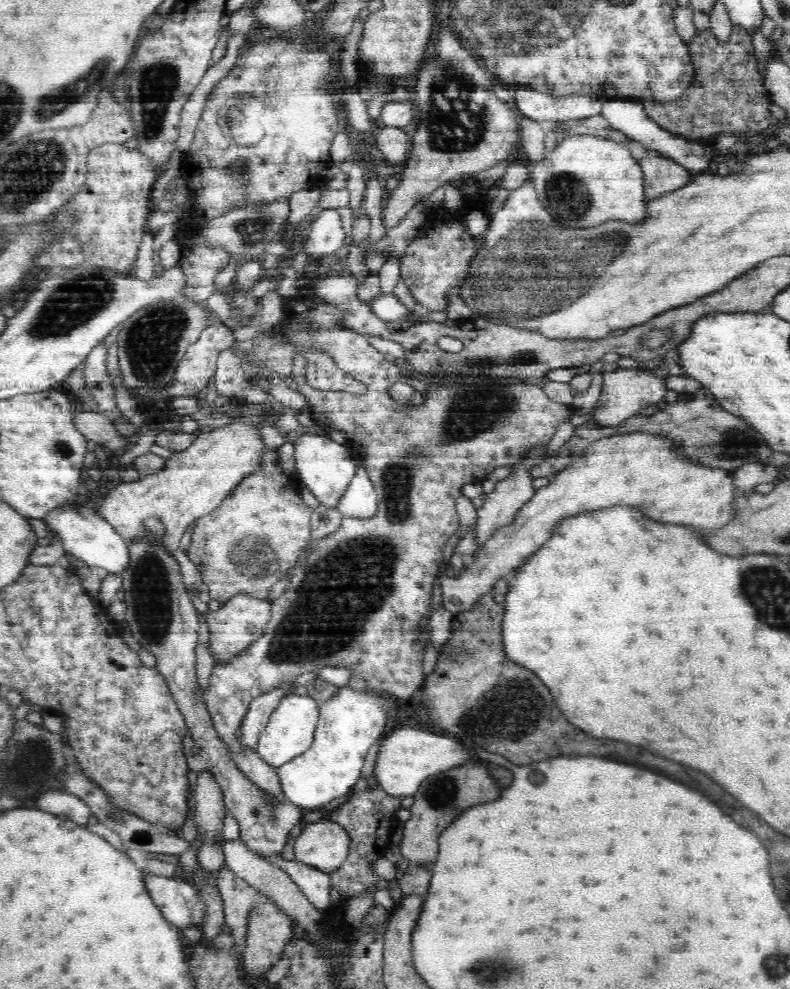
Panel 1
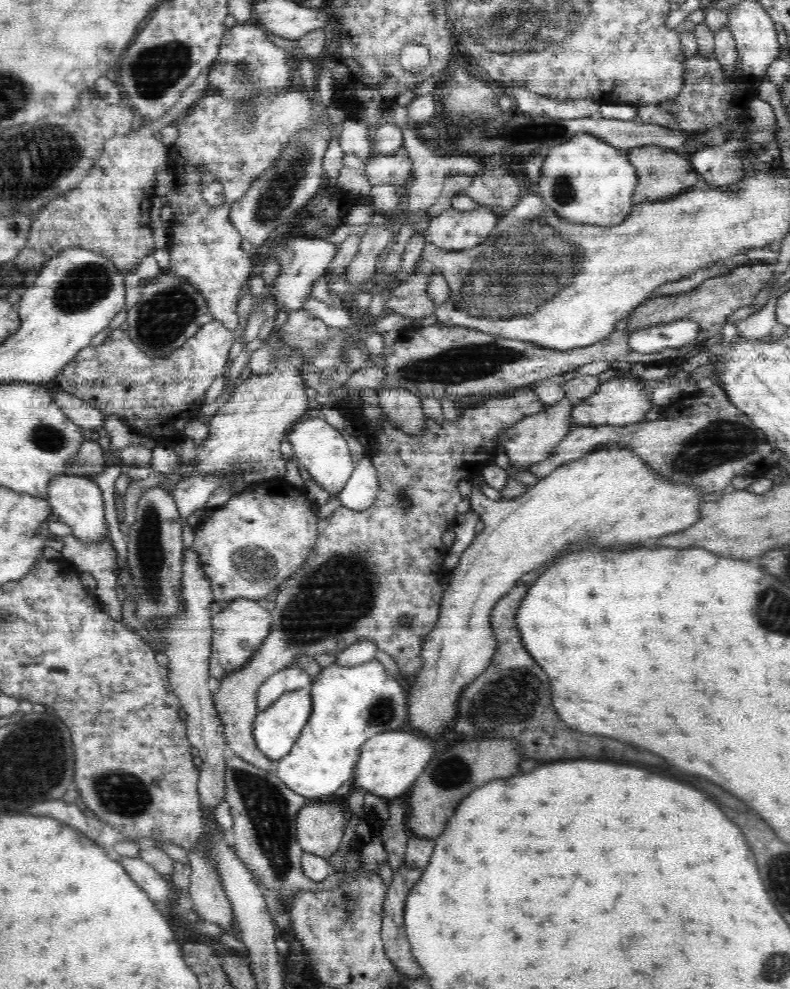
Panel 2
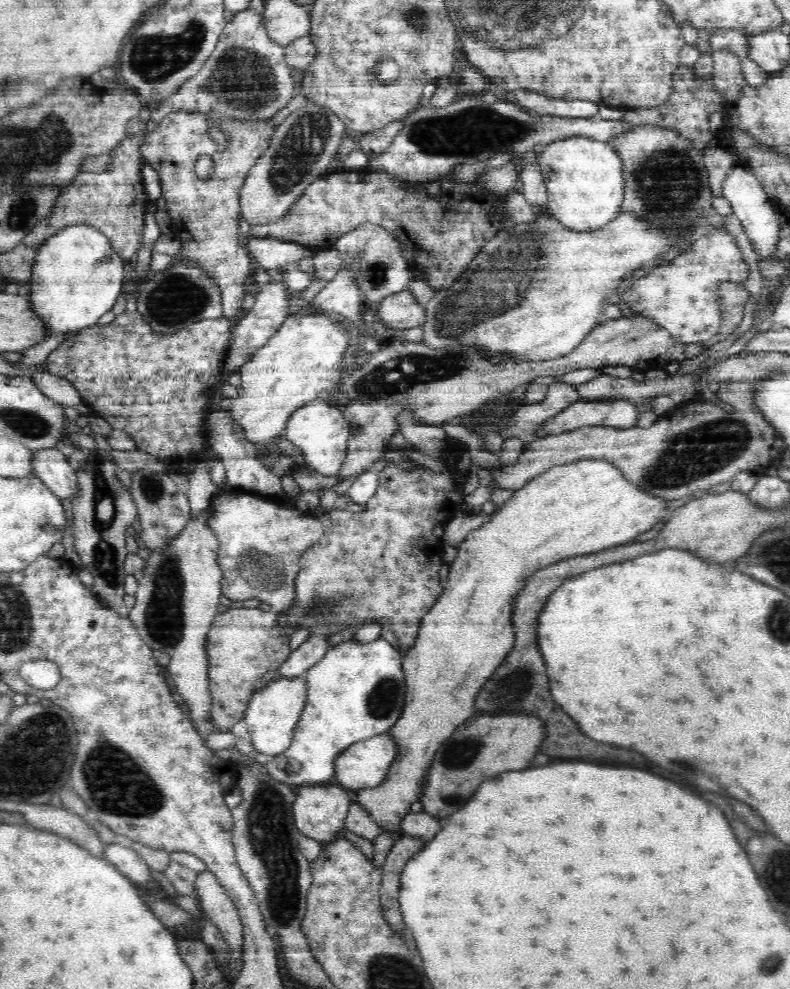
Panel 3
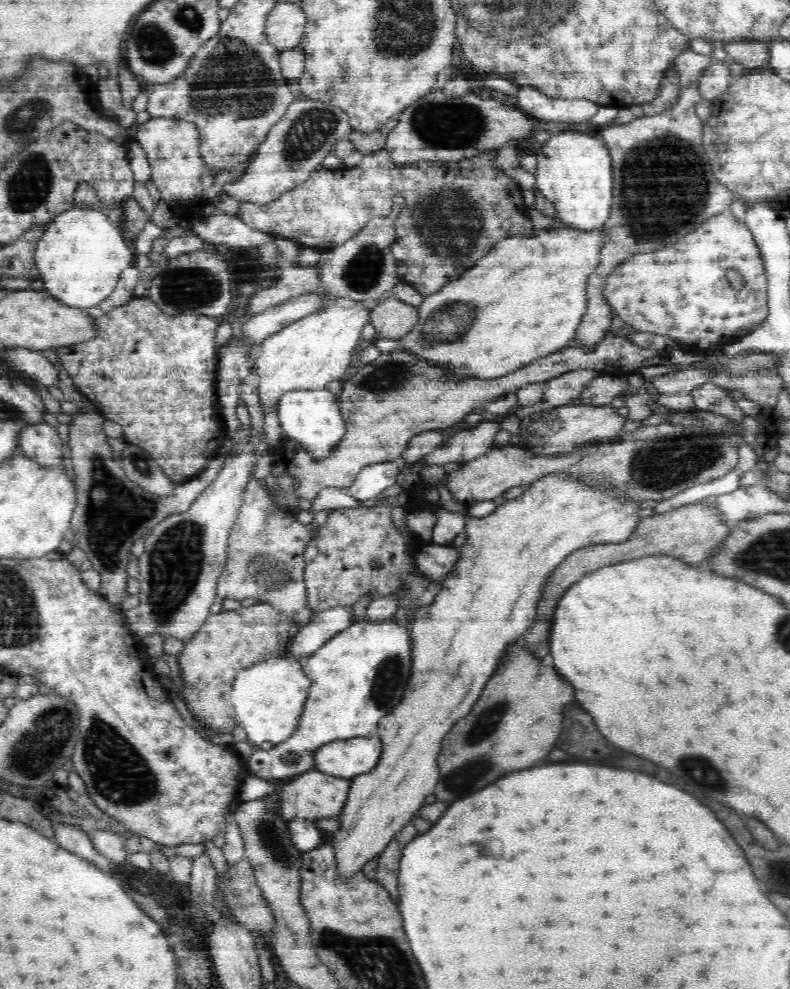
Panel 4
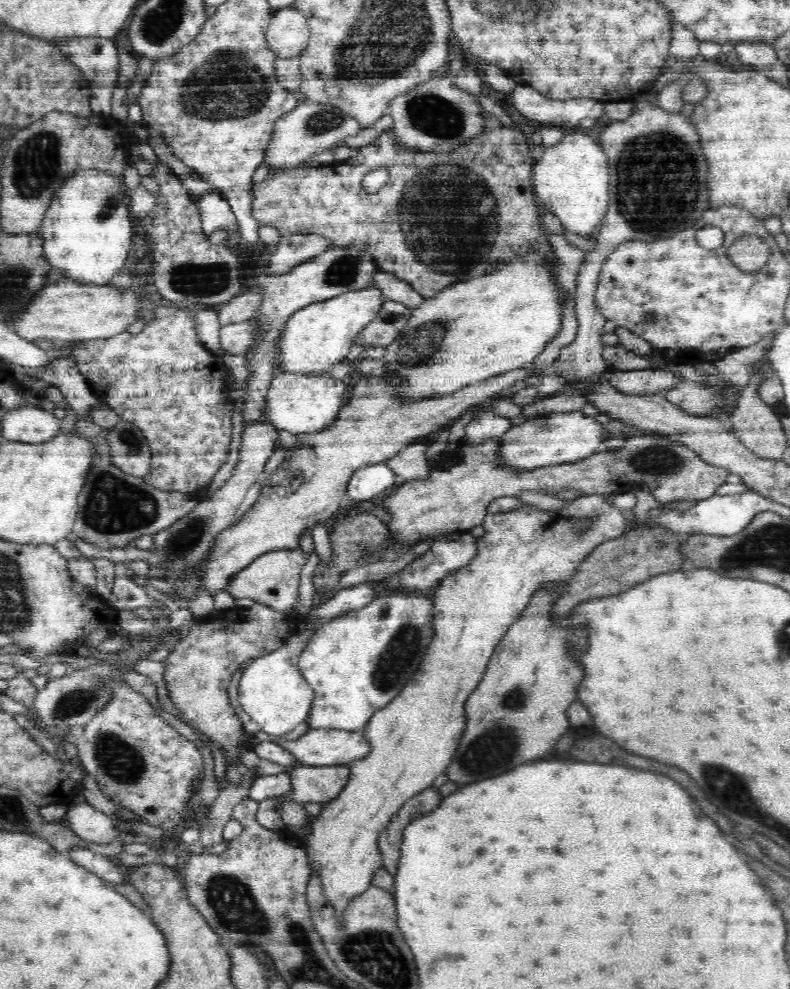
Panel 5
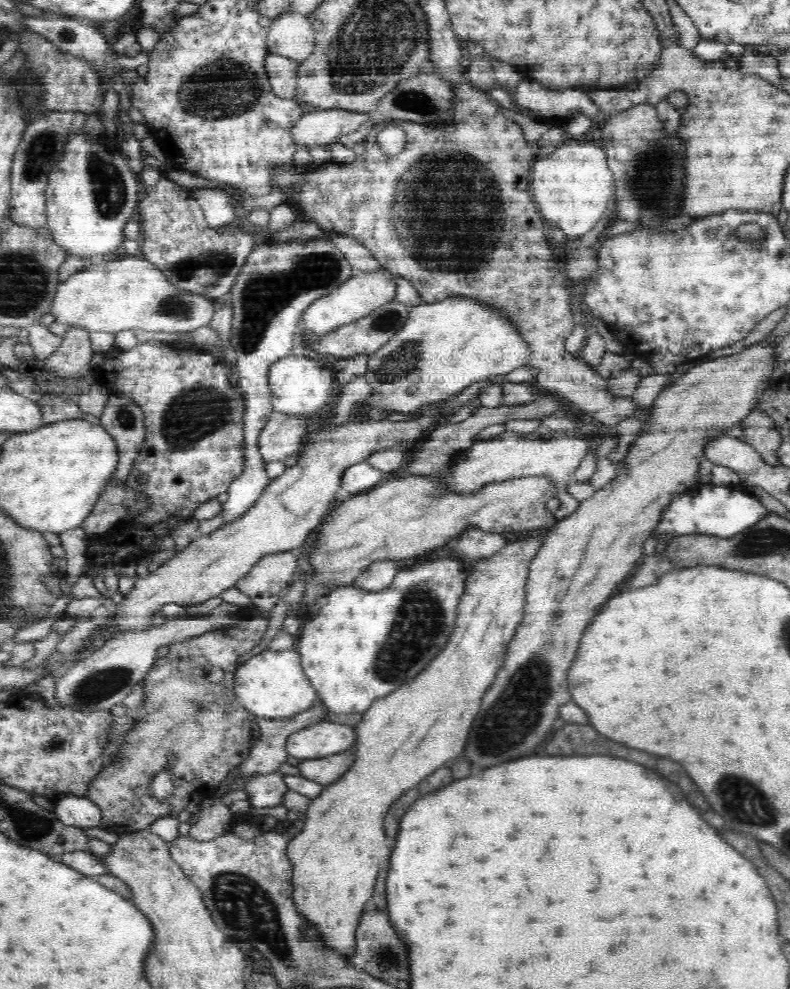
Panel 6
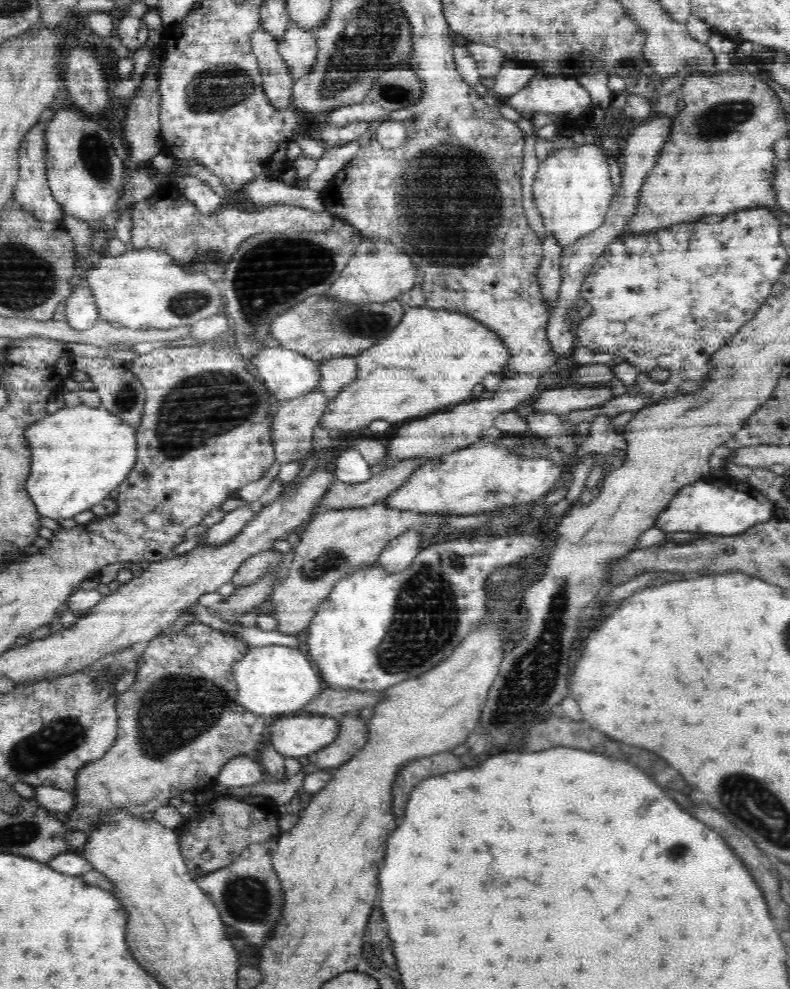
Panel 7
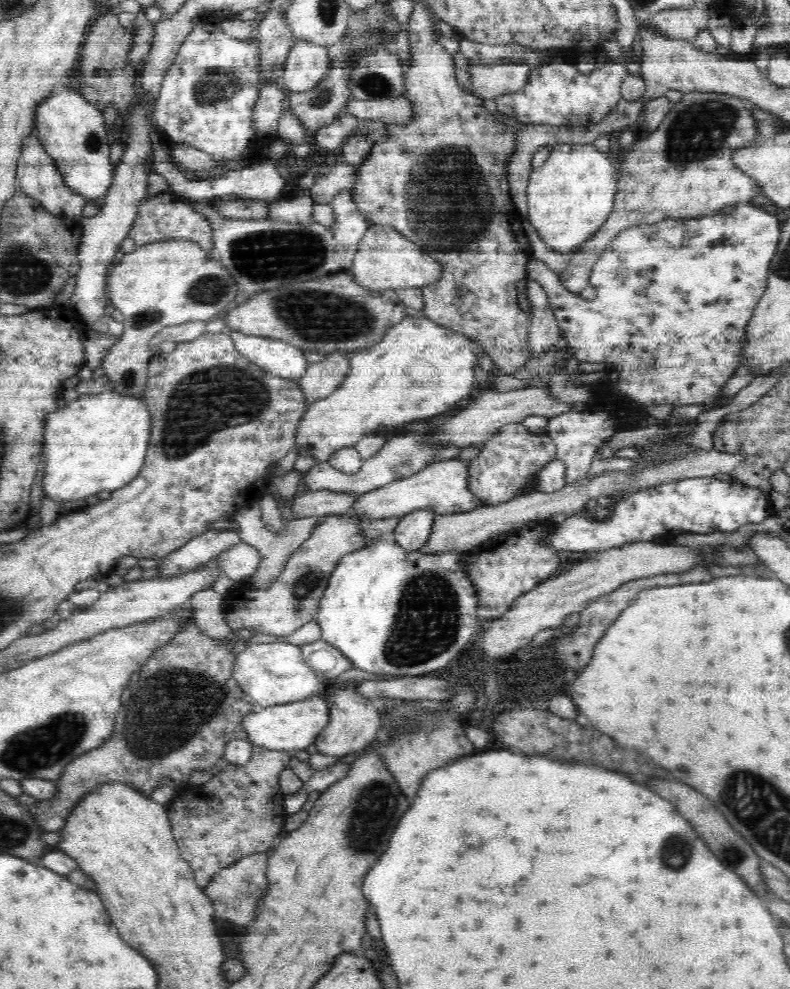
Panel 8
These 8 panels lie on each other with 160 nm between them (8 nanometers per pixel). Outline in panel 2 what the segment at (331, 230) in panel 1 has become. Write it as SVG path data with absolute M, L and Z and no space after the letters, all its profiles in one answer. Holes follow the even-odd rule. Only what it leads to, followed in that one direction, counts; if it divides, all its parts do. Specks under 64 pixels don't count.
M294 237L281 242L273 249L270 258L275 258L281 266L280 274L273 281L274 284L268 287L268 294L275 294L278 305L285 306L287 314L300 310L304 302L312 296L312 284L320 276L328 273L328 266L336 254L336 246L326 240L306 240L306 237Z

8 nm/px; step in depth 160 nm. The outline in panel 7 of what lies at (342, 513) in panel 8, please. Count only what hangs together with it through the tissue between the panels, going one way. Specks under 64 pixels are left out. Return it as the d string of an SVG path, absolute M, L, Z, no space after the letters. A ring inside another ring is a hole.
M427 460L409 461L394 466L390 471L373 476L370 481L359 484L347 484L334 480L331 490L318 502L330 510L344 508L366 508L376 501L382 501L391 492L402 486L416 468L422 467Z

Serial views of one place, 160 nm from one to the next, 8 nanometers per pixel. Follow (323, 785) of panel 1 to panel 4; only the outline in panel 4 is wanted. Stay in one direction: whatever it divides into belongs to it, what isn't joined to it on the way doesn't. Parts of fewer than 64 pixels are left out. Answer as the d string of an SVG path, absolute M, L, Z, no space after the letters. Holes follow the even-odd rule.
M364 615L362 620L353 621L352 624L335 633L326 644L320 645L316 652L311 653L302 665L304 673L311 680L309 695L303 708L299 726L294 734L274 745L268 751L258 748L245 760L249 769L249 776L263 778L264 780L288 781L292 777L314 769L311 756L320 745L332 740L346 740L356 736L376 737L378 720L390 712L402 700L410 678L410 642L408 630L398 626L396 622L372 621Z

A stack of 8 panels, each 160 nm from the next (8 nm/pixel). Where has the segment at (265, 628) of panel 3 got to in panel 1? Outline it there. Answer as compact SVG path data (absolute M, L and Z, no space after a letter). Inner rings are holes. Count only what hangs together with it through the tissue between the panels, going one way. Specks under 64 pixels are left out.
M236 595L227 600L216 611L206 616L207 630L210 631L210 652L215 662L226 663L245 651L264 634L265 626L271 618L272 603L268 599L257 599L248 595Z

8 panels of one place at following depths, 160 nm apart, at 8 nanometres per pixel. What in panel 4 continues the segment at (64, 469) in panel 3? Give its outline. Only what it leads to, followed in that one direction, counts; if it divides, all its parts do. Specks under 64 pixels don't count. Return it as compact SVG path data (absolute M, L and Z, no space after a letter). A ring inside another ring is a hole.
M44 420L24 425L17 433L17 438L18 451L26 457L51 468L62 464L63 442L58 437L58 431Z

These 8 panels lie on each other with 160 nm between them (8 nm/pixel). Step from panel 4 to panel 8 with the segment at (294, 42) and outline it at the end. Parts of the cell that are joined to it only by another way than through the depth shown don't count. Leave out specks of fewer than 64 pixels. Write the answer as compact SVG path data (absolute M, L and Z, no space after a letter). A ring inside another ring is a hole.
M294 43L285 62L280 80L288 91L310 91L332 70L326 47Z

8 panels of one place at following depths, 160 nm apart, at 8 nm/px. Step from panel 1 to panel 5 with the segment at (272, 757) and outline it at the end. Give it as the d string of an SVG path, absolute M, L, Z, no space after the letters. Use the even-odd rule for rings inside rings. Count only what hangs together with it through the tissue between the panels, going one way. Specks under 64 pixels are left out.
M314 624L293 633L280 648L250 660L242 671L238 686L238 702L262 732L282 736L305 722L313 707L314 689L302 676L299 656L315 632Z

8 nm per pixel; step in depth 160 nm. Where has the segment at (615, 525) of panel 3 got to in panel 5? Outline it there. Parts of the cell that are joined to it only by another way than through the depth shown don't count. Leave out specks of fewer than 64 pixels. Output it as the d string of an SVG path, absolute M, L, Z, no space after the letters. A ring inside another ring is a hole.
M587 494L565 505L553 512L530 505L518 508L518 512L488 514L485 522L480 524L485 532L476 539L474 558L441 581L434 598L434 608L438 608L438 636L434 636L430 652L426 652L422 668L418 668L414 674L416 678L404 686L402 694L398 694L386 708L380 708L372 714L367 726L363 728L363 734L370 743L369 751L349 765L350 778L347 784L338 796L328 801L324 812L312 822L312 830L306 840L307 860L316 866L310 866L310 870L319 879L323 896L334 907L337 920L344 920L342 916L350 900L370 888L375 870L383 866L384 856L381 855L379 845L382 830L390 824L406 800L422 792L422 788L431 787L432 782L450 764L452 754L460 742L460 732L464 732L466 726L464 704L485 675L498 643L530 604L531 594L541 586L566 582L595 546L622 536L629 528L622 512L607 503L602 494ZM584 516L594 517L592 528L584 534L577 534L573 530L573 524Z

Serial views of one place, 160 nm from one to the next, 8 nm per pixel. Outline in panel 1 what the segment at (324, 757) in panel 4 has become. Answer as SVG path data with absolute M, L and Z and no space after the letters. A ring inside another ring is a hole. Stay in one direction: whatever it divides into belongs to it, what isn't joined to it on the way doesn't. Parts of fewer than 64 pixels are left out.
M402 728L396 732L388 732L384 736L383 745L377 754L374 774L377 782L386 794L395 797L414 796L423 780L435 773L443 772L455 765L470 760L470 752L452 740L450 736L438 736L432 732L416 730L416 728Z

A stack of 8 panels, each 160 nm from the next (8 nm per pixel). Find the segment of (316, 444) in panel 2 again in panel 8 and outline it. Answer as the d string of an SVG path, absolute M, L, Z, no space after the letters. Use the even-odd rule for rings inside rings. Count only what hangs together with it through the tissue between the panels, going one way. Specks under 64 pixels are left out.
M231 331L231 339L240 354L250 362L274 376L304 376L310 364L302 350L283 340L274 340L264 336L250 336L240 331Z

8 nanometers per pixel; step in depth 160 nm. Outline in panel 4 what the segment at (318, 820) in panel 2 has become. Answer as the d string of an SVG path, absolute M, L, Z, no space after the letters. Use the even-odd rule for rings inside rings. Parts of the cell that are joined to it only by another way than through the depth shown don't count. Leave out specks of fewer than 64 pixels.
M308 770L299 776L284 781L278 791L277 816L286 820L303 818L308 822L315 823L320 818L332 818L342 812L346 804L347 793L350 790L350 779L345 777L330 776L316 770Z

